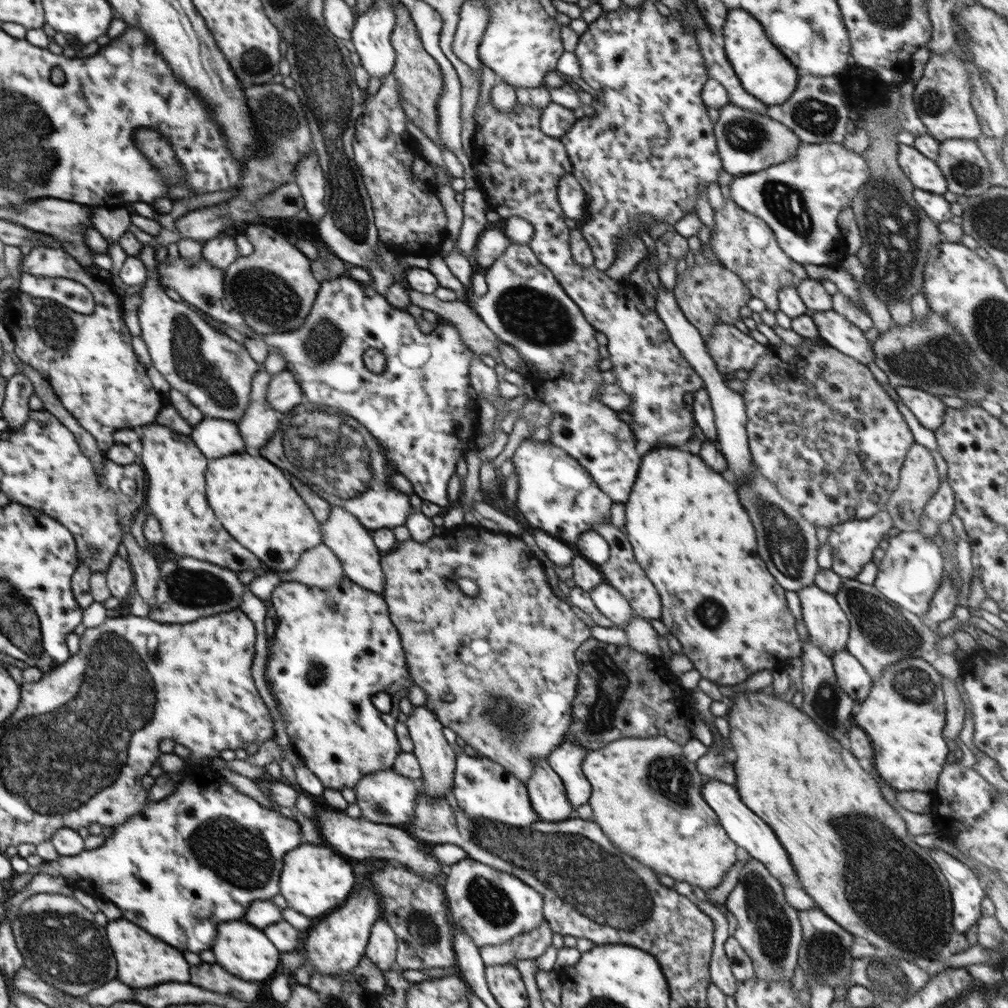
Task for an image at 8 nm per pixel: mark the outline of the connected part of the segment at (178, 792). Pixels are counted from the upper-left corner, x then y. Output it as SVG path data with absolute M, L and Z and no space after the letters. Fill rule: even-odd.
M200 765L193 766L191 773L184 773L170 795L159 801L148 801L138 814L113 829L114 834L96 850L44 862L40 873L60 875L68 880L68 886L76 882L76 889L84 884L90 888L92 884L103 899L113 902L122 911L122 918L132 920L166 944L190 952L212 948L216 924L240 920L248 904L276 896L280 892L278 880L284 854L301 846L301 828L293 817L262 806L239 792L215 768Z

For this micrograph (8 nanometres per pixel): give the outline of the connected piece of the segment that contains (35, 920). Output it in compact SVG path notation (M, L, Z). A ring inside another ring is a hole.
M34 894L22 902L11 924L24 967L50 986L80 997L116 978L116 960L106 940L104 926L96 924L94 913L74 897Z

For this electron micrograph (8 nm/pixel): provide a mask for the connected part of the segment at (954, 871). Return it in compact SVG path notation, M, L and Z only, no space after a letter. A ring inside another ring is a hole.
M932 849L929 854L948 882L953 904L953 928L958 933L966 933L977 924L982 915L981 905L986 901L980 878L966 864L941 849Z

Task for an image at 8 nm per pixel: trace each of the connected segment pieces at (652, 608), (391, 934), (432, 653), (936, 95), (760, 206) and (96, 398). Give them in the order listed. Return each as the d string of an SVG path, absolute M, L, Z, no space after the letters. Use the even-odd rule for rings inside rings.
M604 520L603 523L593 528L604 540L610 545L610 556L608 560L599 565L600 571L603 573L605 582L619 590L630 603L632 609L636 610L644 620L661 620L661 598L654 583L646 576L645 570L636 562L633 546L627 537L627 534L621 528L616 528L610 521Z
M380 918L372 925L365 956L376 964L380 971L390 971L397 967L397 946L396 933Z
M462 526L457 527L450 538L446 533L439 531L435 536L433 536L428 542L416 542L412 540L400 542L397 544L396 548L390 550L390 553L381 558L382 570L384 571L386 577L385 591L383 592L383 597L385 598L387 607L389 608L389 618L391 619L392 625L396 628L396 631L399 632L400 640L404 649L404 654L406 655L406 662L408 670L410 671L411 677L415 684L420 686L422 690L427 694L427 699L425 702L425 707L430 709L436 716L437 719L448 728L451 728L458 736L461 736L472 748L476 749L480 756L489 758L493 760L495 763L501 764L508 772L511 772L518 780L521 780L524 784L526 784L527 780L530 778L530 775L533 773L533 760L541 759L547 756L554 750L558 745L561 745L565 741L565 734L567 728L571 723L571 704L574 700L574 697L577 693L577 684L578 684L578 663L575 657L575 652L577 648L585 641L591 637L590 631L591 628L588 628L580 618L572 611L572 607L559 599L556 595L554 595L554 591L552 591L552 587L550 587L550 583L548 583L548 577L546 577L546 572L544 571L543 563L540 559L537 559L532 552L529 552L528 549L524 546L522 538L518 535L517 532L500 532L500 536L494 536L494 538L498 538L500 542L510 542L510 550L508 548L492 548L488 545L488 542L482 541L480 539L480 531L473 526ZM460 578L470 578L477 583L478 594L476 596L466 596L466 594L462 594L460 592L460 587L458 587L458 580Z
M952 49L944 54L930 53L922 77L913 86L912 98L918 118L927 128L927 134L939 143L952 139L975 141L982 134L982 129L971 103L972 87L967 65L954 56Z
M823 143L823 144L800 144L800 147L796 149L796 154L790 160L785 160L780 164L776 164L771 166L770 168L766 168L764 170L760 170L760 172L748 173L740 176L733 176L733 180L730 183L730 196L731 199L738 205L740 208L746 210L746 212L750 212L754 216L758 216L759 219L762 219L771 229L772 232L775 233L775 237L777 238L778 244L780 248L792 259L794 262L798 264L816 264L816 266L828 265L830 262L830 252L832 252L832 246L834 246L834 240L836 240L836 234L838 234L838 225L837 218L839 212L842 209L845 209L848 205L851 206L851 202L855 197L855 194L858 194L858 191L865 185L866 181L869 181L870 171L868 168L868 164L863 157L863 154L856 154L837 143Z
M34 247L23 257L20 273L40 277L52 274L84 282L95 300L94 314L82 316L59 302L17 291L7 301L1 322L16 343L15 353L20 361L48 380L61 404L96 439L100 450L106 452L115 444L113 434L118 430L154 424L162 410L162 398L152 388L146 368L132 350L132 336L122 316L122 298L110 281L88 276L62 247Z

